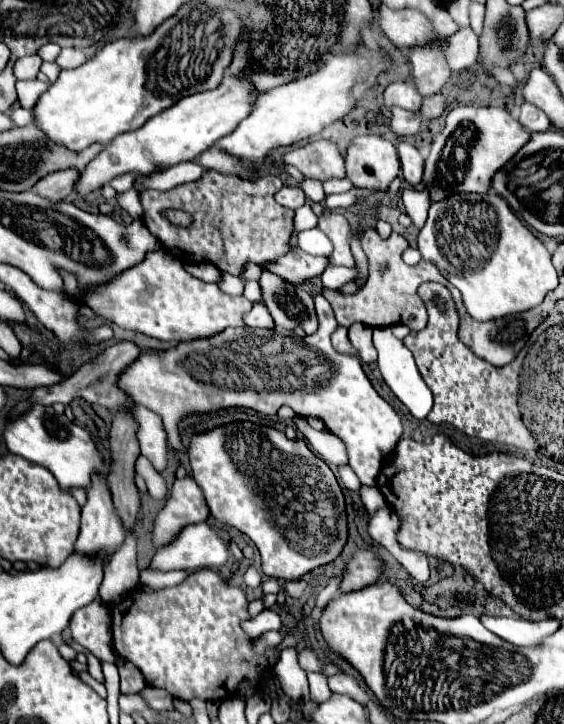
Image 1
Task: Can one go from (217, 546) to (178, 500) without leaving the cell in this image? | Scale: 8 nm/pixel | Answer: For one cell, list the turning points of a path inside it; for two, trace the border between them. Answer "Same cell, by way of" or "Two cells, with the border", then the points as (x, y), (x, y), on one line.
Two cells, with the border (154, 552), (172, 545), (173, 541), (179, 537), (185, 527), (209, 521)

